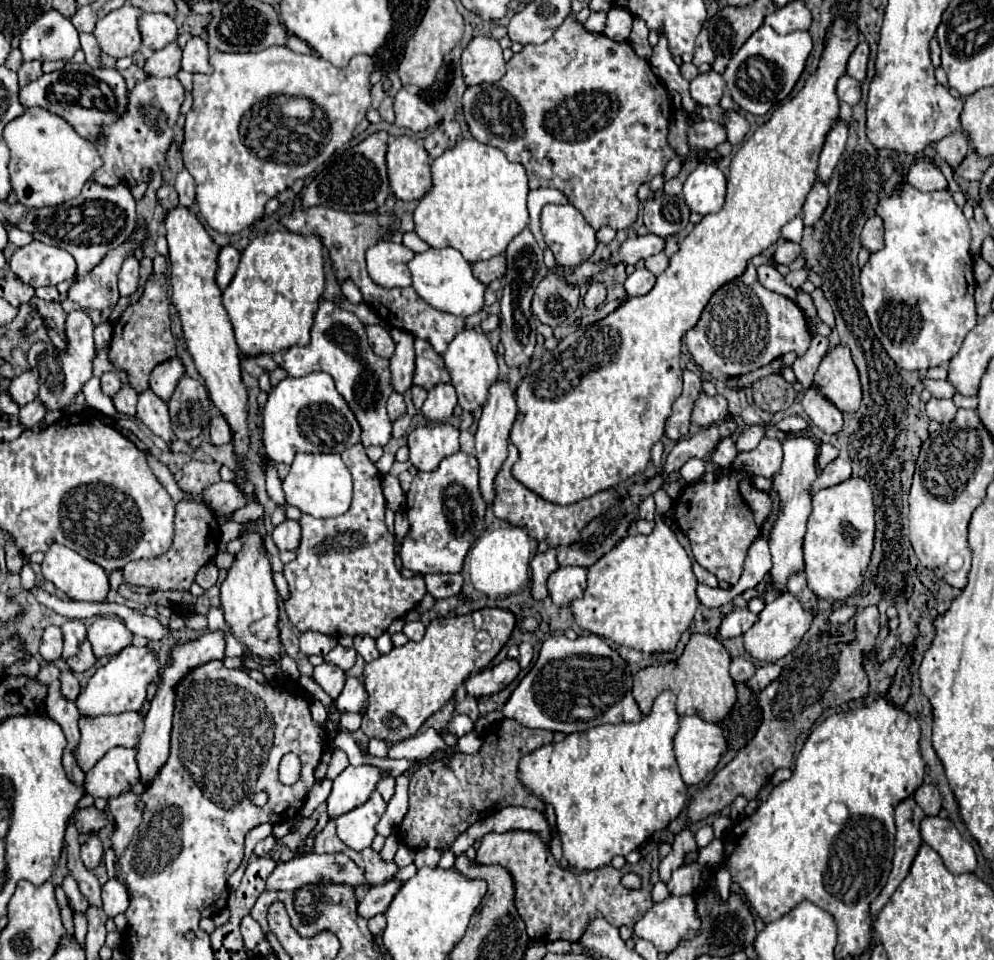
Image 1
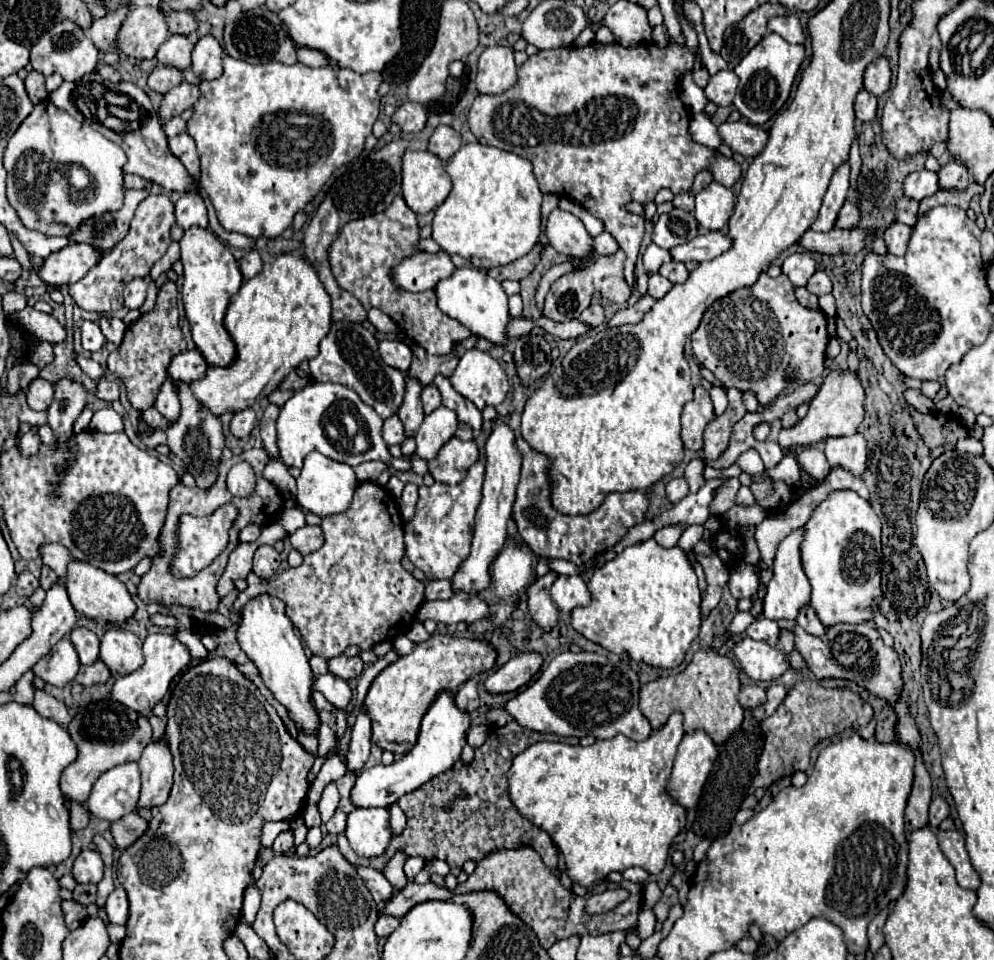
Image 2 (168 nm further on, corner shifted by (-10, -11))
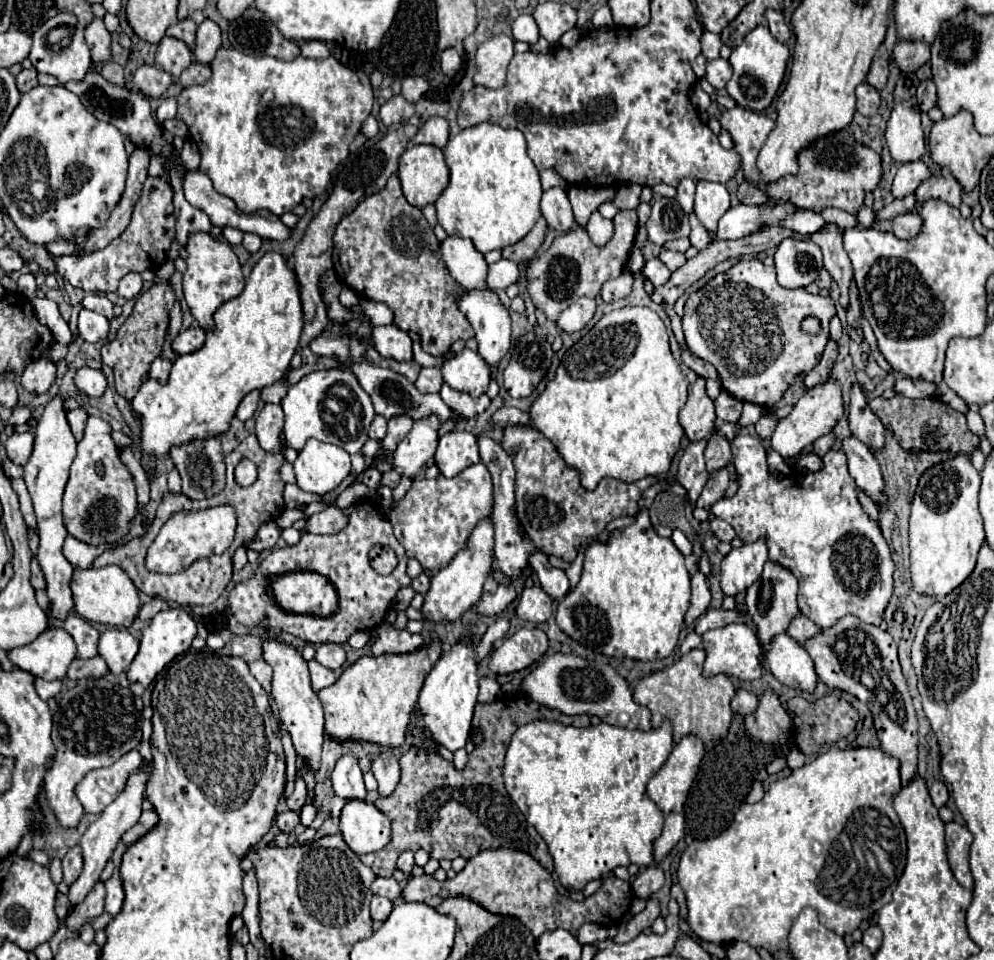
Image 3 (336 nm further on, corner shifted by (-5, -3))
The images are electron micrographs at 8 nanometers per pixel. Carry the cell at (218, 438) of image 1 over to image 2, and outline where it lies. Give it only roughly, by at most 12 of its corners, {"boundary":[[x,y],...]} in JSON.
{"boundary":[[252,408],[240,410],[230,422],[234,438],[246,438],[256,422]]}

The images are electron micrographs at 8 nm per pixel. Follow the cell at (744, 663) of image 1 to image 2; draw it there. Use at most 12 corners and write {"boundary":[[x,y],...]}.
{"boundary":[[760,684],[740,688],[740,704],[754,708],[766,698]]}

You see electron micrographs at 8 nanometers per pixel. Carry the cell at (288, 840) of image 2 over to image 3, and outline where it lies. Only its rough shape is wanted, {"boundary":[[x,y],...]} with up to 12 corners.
{"boundary":[[299,812],[279,814],[275,822],[281,832],[291,832],[299,824]]}

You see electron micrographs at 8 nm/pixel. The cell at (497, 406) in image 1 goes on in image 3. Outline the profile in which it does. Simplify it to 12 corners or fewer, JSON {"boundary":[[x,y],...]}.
{"boundary":[[493,522],[431,578],[419,610],[459,620],[481,598],[493,564]]}

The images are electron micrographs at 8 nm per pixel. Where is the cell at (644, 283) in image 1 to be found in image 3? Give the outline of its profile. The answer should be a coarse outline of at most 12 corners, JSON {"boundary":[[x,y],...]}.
{"boundary":[[659,258],[645,262],[643,272],[653,286],[663,286],[671,270]]}

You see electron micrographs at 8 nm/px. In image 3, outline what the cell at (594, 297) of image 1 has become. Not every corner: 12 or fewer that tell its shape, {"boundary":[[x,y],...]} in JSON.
{"boundary":[[579,298],[557,318],[563,332],[577,332],[595,314],[595,300]]}

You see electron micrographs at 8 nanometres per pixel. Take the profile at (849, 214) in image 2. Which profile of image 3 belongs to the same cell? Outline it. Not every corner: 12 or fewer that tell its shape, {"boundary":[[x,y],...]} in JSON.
{"boundary":[[863,206],[857,212],[859,226],[875,226],[875,210]]}

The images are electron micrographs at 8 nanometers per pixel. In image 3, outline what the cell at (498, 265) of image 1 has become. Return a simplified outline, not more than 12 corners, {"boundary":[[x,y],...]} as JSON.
{"boundary":[[543,218],[531,232],[503,250],[503,258],[527,262],[543,244],[547,222]]}

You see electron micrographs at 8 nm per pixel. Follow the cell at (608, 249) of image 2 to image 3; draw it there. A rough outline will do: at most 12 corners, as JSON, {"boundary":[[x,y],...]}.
{"boundary":[[593,212],[587,232],[603,246],[613,236],[613,222]]}

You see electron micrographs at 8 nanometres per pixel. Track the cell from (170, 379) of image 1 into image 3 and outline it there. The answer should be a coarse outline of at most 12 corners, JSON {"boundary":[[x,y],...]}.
{"boundary":[[199,326],[183,330],[173,340],[177,354],[191,354],[205,342]]}

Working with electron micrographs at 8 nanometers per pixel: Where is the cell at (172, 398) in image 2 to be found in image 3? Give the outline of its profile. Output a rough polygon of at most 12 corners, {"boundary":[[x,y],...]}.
{"boundary":[[159,356],[151,364],[149,376],[165,382],[171,362]]}

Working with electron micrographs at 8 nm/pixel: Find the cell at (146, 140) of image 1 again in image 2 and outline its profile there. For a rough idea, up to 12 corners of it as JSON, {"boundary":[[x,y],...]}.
{"boundary":[[182,82],[162,96],[158,108],[164,126],[200,98],[198,86]]}

